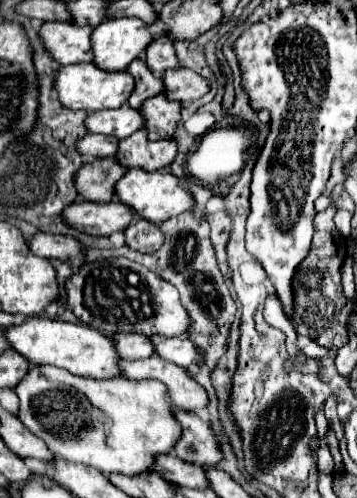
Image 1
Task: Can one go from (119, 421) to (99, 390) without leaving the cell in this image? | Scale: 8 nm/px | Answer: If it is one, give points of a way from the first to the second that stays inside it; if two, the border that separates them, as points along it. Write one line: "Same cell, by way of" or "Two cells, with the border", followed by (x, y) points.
Same cell, by way of (113, 406)

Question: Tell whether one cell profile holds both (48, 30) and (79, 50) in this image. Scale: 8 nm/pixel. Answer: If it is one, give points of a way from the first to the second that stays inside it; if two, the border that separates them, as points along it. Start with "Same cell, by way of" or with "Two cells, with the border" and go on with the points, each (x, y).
Same cell, by way of (65, 51)

